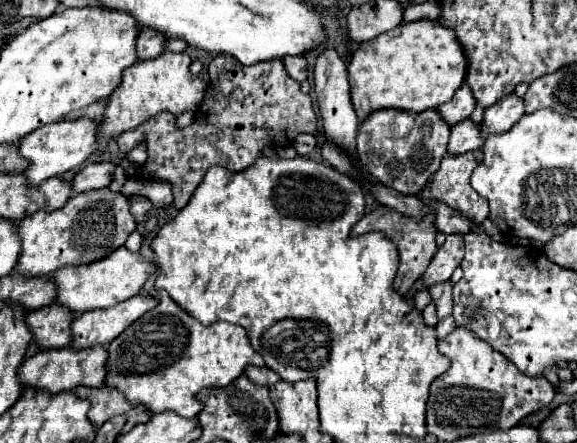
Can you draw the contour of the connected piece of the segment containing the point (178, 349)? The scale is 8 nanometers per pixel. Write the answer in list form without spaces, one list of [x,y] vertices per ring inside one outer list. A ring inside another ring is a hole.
[[[159,291],[157,297],[159,305],[155,309],[139,317],[129,329],[125,329],[125,333],[121,333],[121,337],[117,337],[117,341],[111,341],[109,359],[105,365],[105,385],[109,389],[121,391],[125,399],[133,405],[143,405],[149,415],[169,409],[179,417],[195,419],[201,411],[201,403],[195,399],[195,395],[201,389],[225,387],[233,379],[237,379],[247,365],[263,365],[263,359],[251,349],[247,333],[241,325],[217,321],[207,327],[201,325],[197,319],[189,317],[181,307],[177,307],[177,303],[165,291]]]

